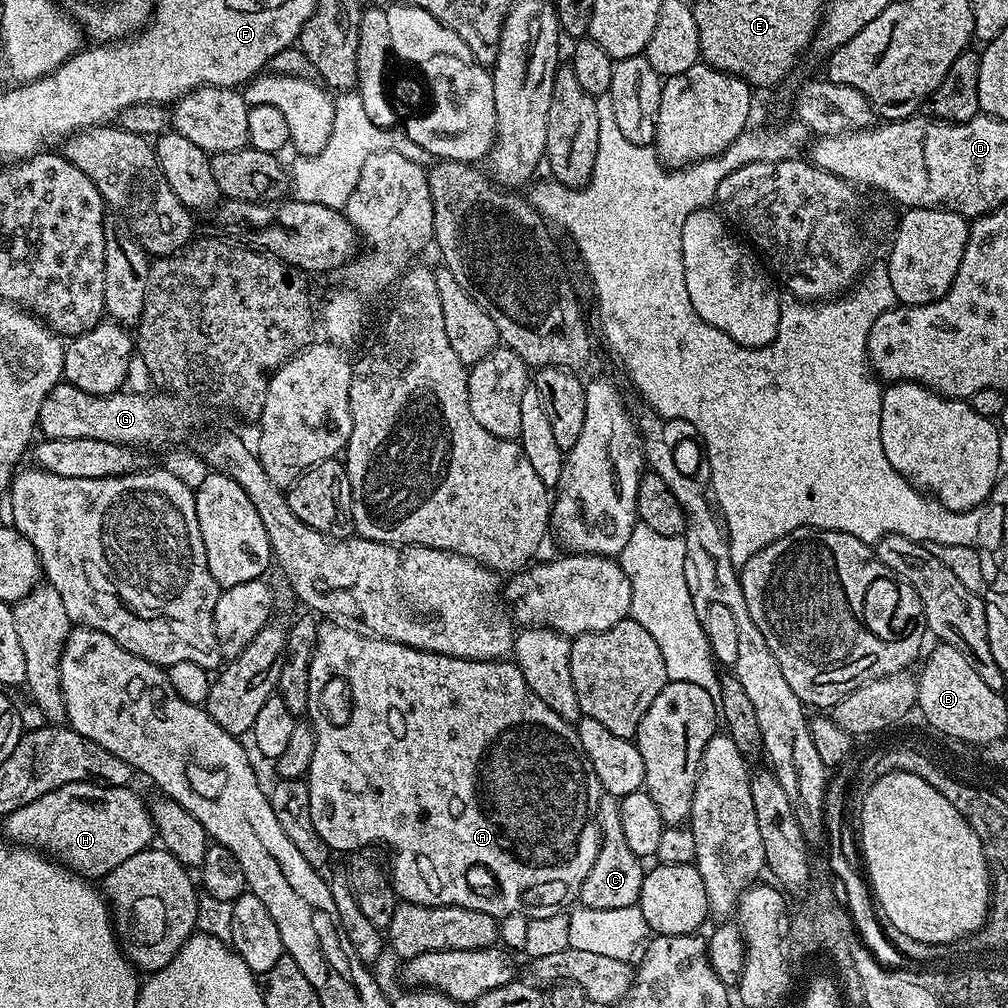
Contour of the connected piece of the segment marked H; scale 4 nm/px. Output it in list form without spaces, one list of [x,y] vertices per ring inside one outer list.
[[[71,784],[70,786],[58,786],[58,790],[50,790],[50,794],[42,794],[42,798],[34,798],[34,802],[30,802],[26,806],[14,810],[9,816],[3,817],[2,824],[4,824],[4,832],[8,835],[7,839],[15,842],[17,845],[35,846],[37,849],[47,850],[59,863],[63,864],[65,868],[79,872],[80,875],[85,878],[103,878],[107,876],[110,870],[114,870],[114,866],[122,866],[122,862],[126,862],[126,858],[131,858],[133,854],[138,854],[143,848],[149,847],[156,836],[156,828],[152,824],[152,814],[149,805],[146,803],[146,800],[144,804],[143,798],[140,797],[138,793],[132,791],[133,789],[131,787],[107,788],[101,784]]]

